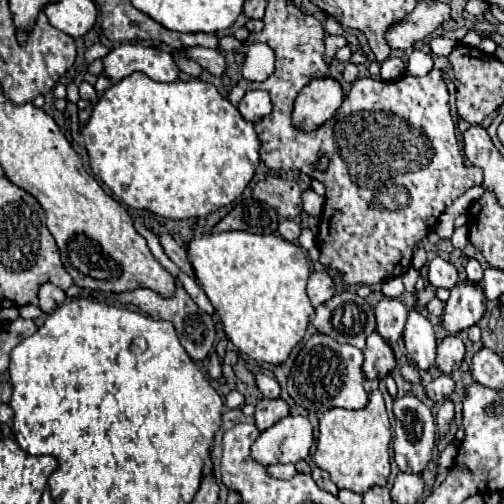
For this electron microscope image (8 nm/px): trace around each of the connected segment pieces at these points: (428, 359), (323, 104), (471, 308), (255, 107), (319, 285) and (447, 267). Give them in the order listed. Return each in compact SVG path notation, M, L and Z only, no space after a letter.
M416 307L410 309L406 327L404 327L404 345L412 361L420 371L426 371L434 365L436 359L436 337L432 331L430 321L416 311Z
M312 79L298 95L294 103L292 121L298 129L312 131L324 121L332 119L344 101L342 87L336 79Z
M462 283L450 291L450 299L446 301L442 323L450 335L456 335L480 321L484 315L484 291L480 285Z
M248 91L242 97L238 109L240 109L240 113L242 113L244 119L248 119L248 121L254 123L254 121L270 115L272 101L270 101L270 97L268 97L266 91Z
M318 271L318 273L310 275L306 291L308 291L310 303L314 307L318 307L318 305L326 303L330 297L334 297L334 283L326 271Z
M434 257L428 265L428 281L436 287L452 289L458 283L456 267L450 261L442 259L442 257Z

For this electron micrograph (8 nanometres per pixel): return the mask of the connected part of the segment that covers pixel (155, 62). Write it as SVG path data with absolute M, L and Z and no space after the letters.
M126 43L112 49L104 59L104 75L110 77L112 83L142 71L154 81L176 81L178 79L178 65L170 59L170 53L144 47L140 43Z

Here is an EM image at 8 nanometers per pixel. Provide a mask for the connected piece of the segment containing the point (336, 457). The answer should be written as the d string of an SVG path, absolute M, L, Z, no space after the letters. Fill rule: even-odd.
M378 389L370 393L370 401L360 411L330 409L320 419L318 449L312 461L330 473L330 479L338 489L350 489L354 493L364 493L372 485L386 485L390 475L390 421L384 405L384 397Z

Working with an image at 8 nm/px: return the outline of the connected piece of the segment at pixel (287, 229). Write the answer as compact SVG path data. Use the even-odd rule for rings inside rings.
M282 219L280 221L280 227L278 227L278 233L280 237L284 237L286 241L296 241L302 233L302 227L296 223L296 221L290 221L290 219Z

